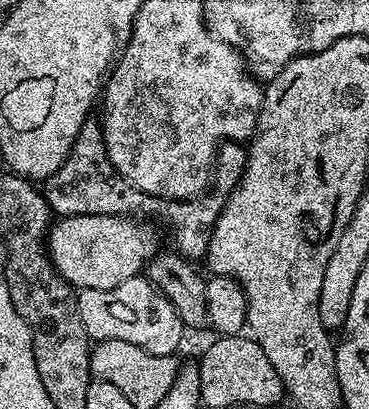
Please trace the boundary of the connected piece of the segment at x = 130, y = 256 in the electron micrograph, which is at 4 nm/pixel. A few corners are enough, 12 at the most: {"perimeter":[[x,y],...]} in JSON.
{"perimeter":[[68,215],[50,260],[75,289],[116,289],[159,254],[129,215]]}

